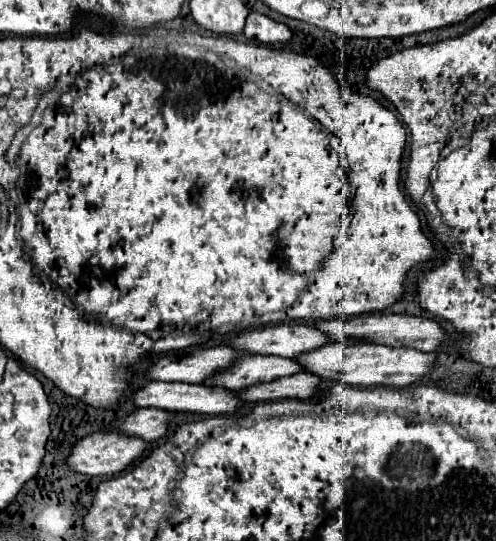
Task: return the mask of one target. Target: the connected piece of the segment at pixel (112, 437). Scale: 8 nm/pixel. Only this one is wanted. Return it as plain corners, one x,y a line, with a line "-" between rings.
96,432
72,446
70,456
66,458
66,466
76,474
86,476
108,476
118,474
132,460
140,458
148,448
148,442
140,442
140,438
130,438
114,432

